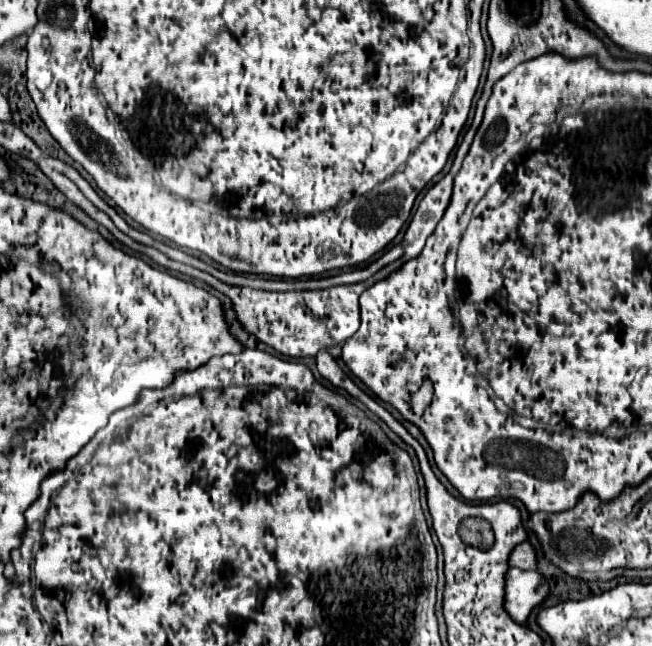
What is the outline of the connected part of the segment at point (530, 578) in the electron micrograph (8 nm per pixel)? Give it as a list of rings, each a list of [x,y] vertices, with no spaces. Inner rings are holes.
[[[513,567],[507,573],[505,609],[515,621],[527,623],[531,611],[541,605],[547,595],[549,583],[539,571],[521,571]]]

